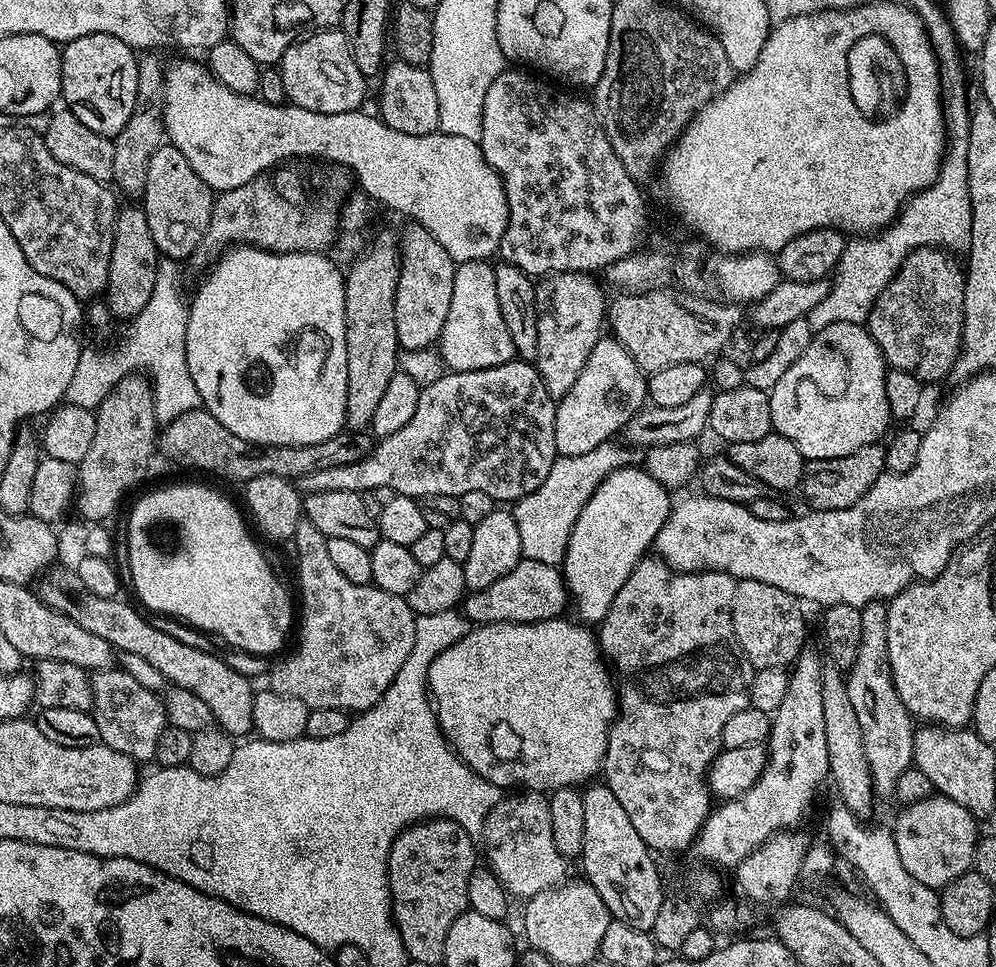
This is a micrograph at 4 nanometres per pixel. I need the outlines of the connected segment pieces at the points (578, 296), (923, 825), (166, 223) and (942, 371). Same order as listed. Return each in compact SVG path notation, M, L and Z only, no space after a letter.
M554 272L536 284L538 354L534 363L554 398L567 394L602 337L600 327L606 324L606 299L600 289L601 281L596 279L586 272Z
M939 794L903 805L899 810L896 825L892 824L890 829L898 855L911 877L918 878L925 886L942 890L954 882L954 878L966 874L973 867L978 820L970 814L970 810Z
M167 142L161 144L158 150L154 150L154 154L150 158L150 166L146 170L142 207L146 214L146 222L150 222L150 234L154 234L156 251L161 257L184 262L184 259L196 247L199 249L203 245L204 235L210 226L213 199L212 189L205 186L202 178L198 178L198 174L194 174L194 166L190 166L190 162L186 162L186 154L182 154L182 150L178 150L173 144Z
M919 248L910 253L902 262L895 278L882 290L870 310L866 327L882 350L884 363L888 368L906 370L921 382L940 380L951 373L960 353L962 342L962 318L964 317L964 273L953 253L943 248Z

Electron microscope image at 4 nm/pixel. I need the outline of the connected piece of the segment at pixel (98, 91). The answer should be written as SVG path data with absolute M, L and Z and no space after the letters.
M86 34L82 38L74 38L63 45L60 61L62 62L62 86L60 95L67 111L84 123L94 134L114 138L130 122L130 114L134 114L134 102L138 94L138 56L126 42L114 38L110 34Z

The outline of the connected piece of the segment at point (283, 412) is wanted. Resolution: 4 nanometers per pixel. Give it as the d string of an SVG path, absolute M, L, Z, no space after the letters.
M233 246L219 257L220 261L208 272L200 284L196 297L190 300L188 325L186 326L186 366L190 366L190 378L198 386L201 405L230 434L246 438L251 444L317 444L326 442L345 427L346 412L346 318L344 317L345 273L336 269L332 260L320 252L267 252L261 248Z

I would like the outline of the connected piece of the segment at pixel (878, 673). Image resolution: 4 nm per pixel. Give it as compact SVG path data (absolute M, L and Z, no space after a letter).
M875 600L865 604L860 609L862 616L862 640L858 642L858 658L854 658L852 667L847 669L846 679L850 694L851 705L854 706L855 715L858 717L859 729L862 730L863 749L869 763L870 774L873 776L873 790L877 797L891 797L896 791L898 778L907 768L913 767L912 747L914 746L914 718L909 714L898 692L894 690L894 682L890 674L890 658L886 650L886 614L887 603Z

